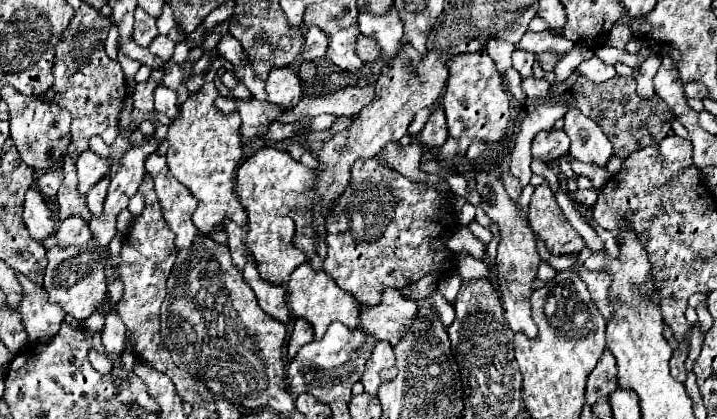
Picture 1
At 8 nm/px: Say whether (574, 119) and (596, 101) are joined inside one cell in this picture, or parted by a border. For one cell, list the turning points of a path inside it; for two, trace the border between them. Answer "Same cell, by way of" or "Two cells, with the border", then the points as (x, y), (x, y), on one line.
Two cells, with the border (573, 105), (579, 108), (583, 115), (590, 117), (601, 126), (603, 133), (605, 133), (609, 141), (611, 141), (611, 145), (613, 145), (613, 156)

